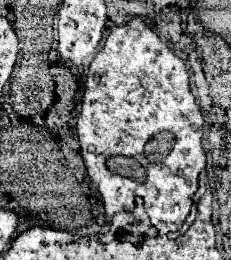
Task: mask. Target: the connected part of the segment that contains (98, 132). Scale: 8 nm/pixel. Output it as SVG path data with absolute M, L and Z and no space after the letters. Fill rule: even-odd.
M133 18L125 26L113 26L107 34L107 42L103 50L93 58L89 66L89 76L85 82L83 94L83 110L77 122L77 134L81 144L81 156L85 160L89 178L101 192L105 216L108 225L117 210L133 212L135 197L143 198L145 212L157 232L169 234L177 232L185 218L193 208L193 196L199 188L199 174L203 172L207 158L201 144L203 138L203 112L199 110L191 90L189 90L189 72L185 62L165 44L161 38L141 20ZM111 156L131 156L146 170L146 179L143 183L125 178L121 174L114 174L107 168L107 158Z

